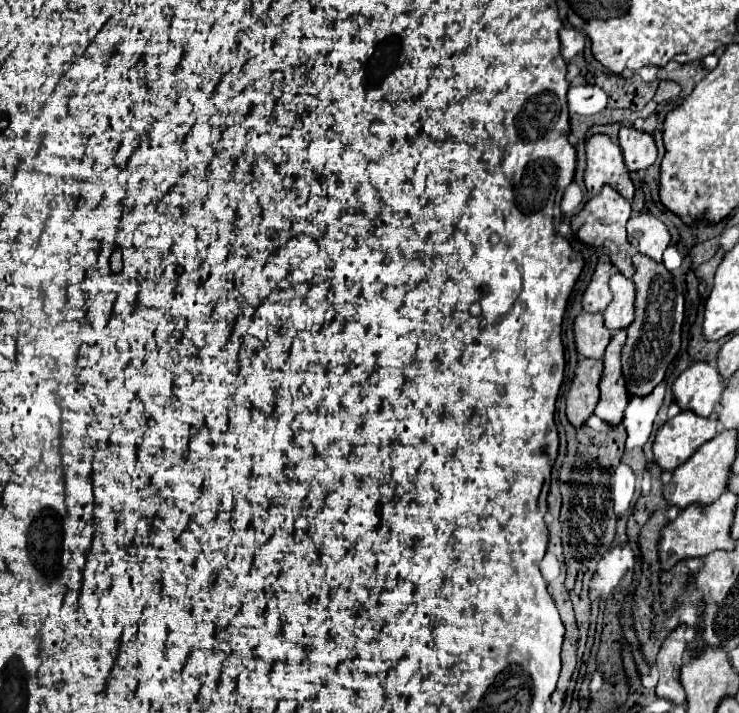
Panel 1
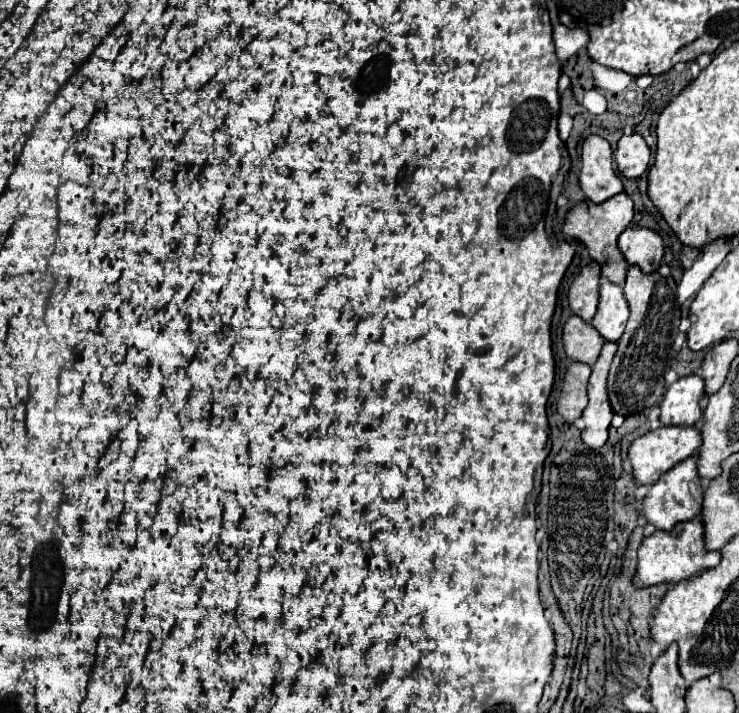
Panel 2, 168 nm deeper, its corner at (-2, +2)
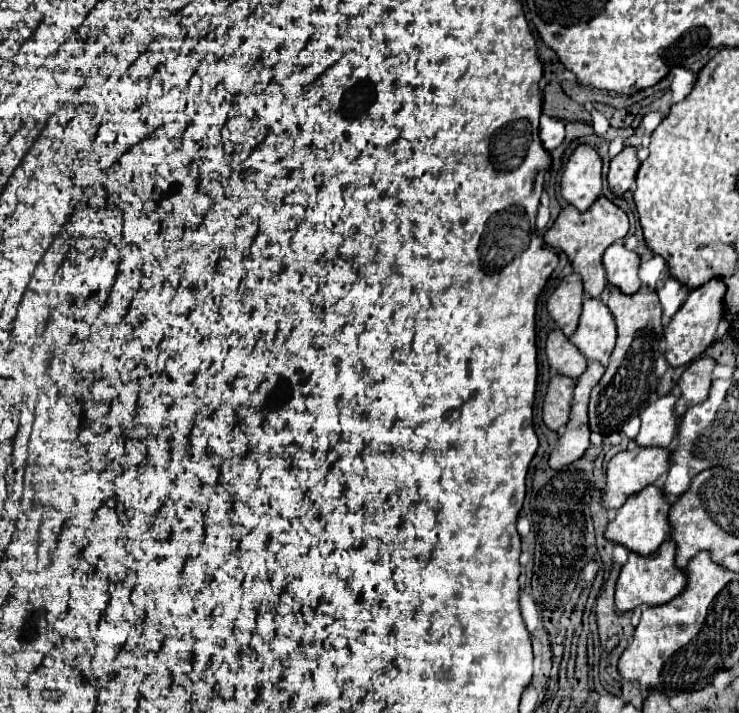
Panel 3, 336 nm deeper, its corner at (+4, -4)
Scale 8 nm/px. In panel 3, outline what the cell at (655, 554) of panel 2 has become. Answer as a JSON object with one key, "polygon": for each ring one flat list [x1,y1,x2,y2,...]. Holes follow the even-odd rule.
{"polygon":[[667,540,663,542,653,554,641,556,641,554,629,554,627,564,621,568,621,574,617,578,617,588,615,588,615,606,621,612,633,610,641,604,665,604,677,594,681,594,687,586,687,572,675,566,675,542]]}

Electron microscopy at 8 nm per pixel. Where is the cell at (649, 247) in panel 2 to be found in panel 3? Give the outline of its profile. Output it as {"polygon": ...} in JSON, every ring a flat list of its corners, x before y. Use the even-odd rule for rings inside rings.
{"polygon":[[611,244,603,254,603,264,611,286,619,286,625,294,635,294,641,288,641,258,635,250,625,248,623,244]]}

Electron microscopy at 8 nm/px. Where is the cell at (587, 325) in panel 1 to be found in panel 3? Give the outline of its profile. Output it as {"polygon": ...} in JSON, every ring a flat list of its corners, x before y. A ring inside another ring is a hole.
{"polygon":[[561,328,549,332,547,360,551,368,569,378,579,378,587,368,587,358,581,354,581,350,577,350,577,346,573,346]]}

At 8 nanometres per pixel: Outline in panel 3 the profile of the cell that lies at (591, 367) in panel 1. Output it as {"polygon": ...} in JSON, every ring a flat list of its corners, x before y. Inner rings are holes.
{"polygon":[[555,374,549,382,547,396,543,402,543,422,551,430,563,430,569,422,569,412,573,404,575,380,563,374]]}

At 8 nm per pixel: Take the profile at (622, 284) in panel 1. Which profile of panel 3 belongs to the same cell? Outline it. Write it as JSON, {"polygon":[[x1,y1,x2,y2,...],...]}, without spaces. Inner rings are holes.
{"polygon":[[585,298,579,328,569,340,587,356,587,360,599,360,601,364,607,364,615,346,615,338,615,318,605,302]]}

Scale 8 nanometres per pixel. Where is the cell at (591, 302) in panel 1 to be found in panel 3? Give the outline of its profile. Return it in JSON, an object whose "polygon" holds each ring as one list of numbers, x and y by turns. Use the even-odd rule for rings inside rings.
{"polygon":[[569,274,561,280,557,290,547,300,547,310,551,318,567,336,571,336,579,326,583,296,585,296,585,290,583,290,581,276]]}

